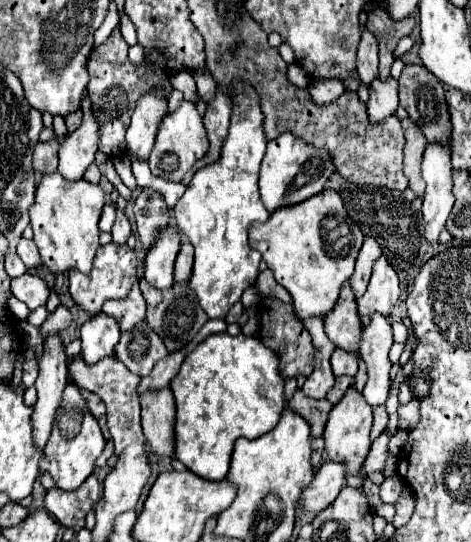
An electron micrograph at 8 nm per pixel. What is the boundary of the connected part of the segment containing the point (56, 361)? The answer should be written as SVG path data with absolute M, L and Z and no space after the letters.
M60 336L48 338L40 360L40 374L34 384L38 392L38 400L32 412L32 428L34 428L32 436L34 436L34 446L38 450L44 450L46 440L52 434L52 426L58 416L58 410L62 406L62 394L68 382L66 358L68 356L64 354L64 344Z

